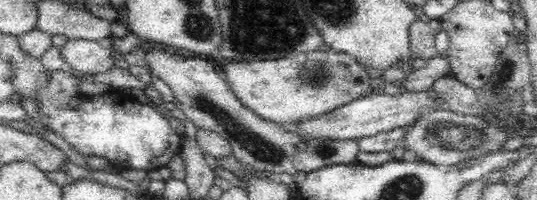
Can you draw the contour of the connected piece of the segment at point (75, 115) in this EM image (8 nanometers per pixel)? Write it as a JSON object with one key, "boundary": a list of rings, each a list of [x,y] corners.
{"boundary":[[[56,72],[49,81],[48,90],[44,90],[50,94],[48,102],[36,102],[36,106],[44,122],[78,154],[106,158],[116,168],[146,171],[165,167],[173,156],[179,154],[182,137],[172,129],[162,108],[140,104],[133,97],[121,92],[98,95],[96,100],[90,102],[74,100],[72,104],[76,104],[76,108],[64,108],[64,102],[68,102],[76,94],[76,76]]]}

